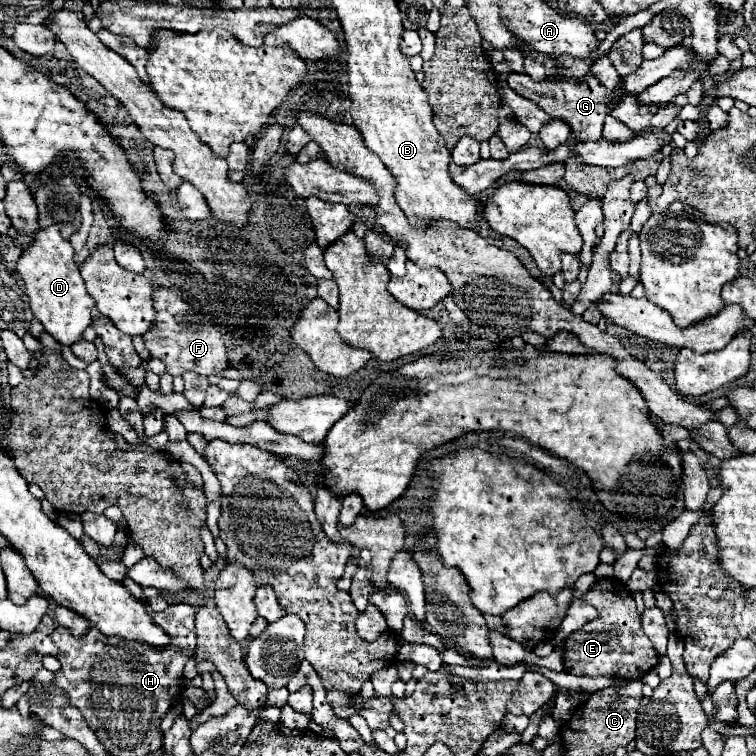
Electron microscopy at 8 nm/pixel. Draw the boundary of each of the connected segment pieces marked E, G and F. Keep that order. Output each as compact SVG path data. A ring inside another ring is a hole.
M616 578L598 580L586 594L584 602L598 610L598 616L572 632L564 640L564 670L576 676L618 676L638 680L658 664L658 654L648 636L642 632L636 604L624 582Z
M510 72L508 74L508 86L524 96L524 98L530 98L534 100L542 110L546 110L552 118L560 118L564 122L568 122L572 126L572 132L578 140L598 140L602 136L602 126L604 126L604 120L606 116L610 114L612 106L616 106L620 102L620 96L624 96L624 78L620 78L620 84L614 88L614 90L606 90L600 80L596 80L596 76L588 74L584 76L582 82L566 82L566 80L554 80L554 82L534 82L526 72L522 74L516 74L516 72Z
M158 288L154 290L154 308L156 308L156 324L142 336L144 344L152 358L158 358L166 364L166 370L172 376L182 376L192 370L202 376L210 376L228 366L226 346L222 342L222 334L210 322L200 322L196 312L188 302L184 302L174 290Z

